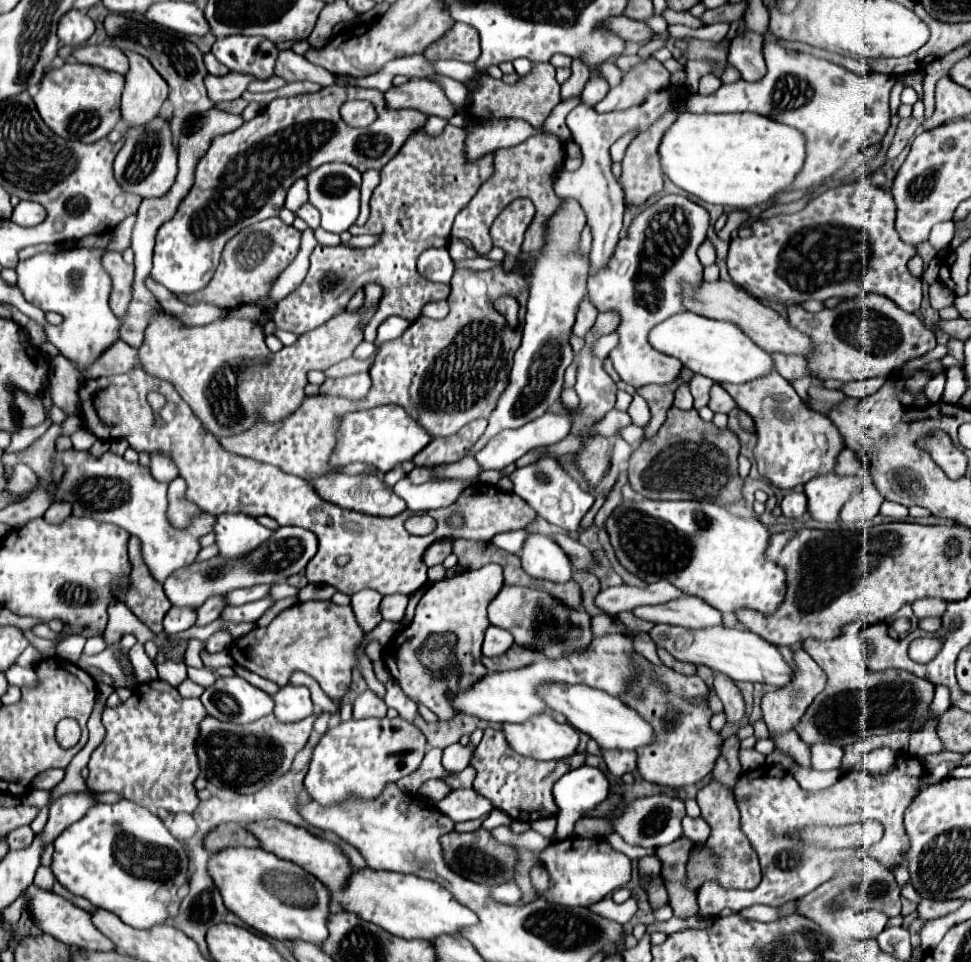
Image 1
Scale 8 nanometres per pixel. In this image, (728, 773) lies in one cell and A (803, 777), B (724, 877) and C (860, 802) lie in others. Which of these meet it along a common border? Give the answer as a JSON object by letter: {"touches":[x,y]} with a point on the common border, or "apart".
{"A":"apart","B":{"touches":[721,782]},"C":{"touches":[737,780]}}

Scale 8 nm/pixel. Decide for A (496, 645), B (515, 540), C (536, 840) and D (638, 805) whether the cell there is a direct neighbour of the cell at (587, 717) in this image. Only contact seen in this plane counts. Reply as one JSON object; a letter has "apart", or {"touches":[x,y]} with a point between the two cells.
{"A":"apart","B":"apart","C":"apart","D":"apart"}

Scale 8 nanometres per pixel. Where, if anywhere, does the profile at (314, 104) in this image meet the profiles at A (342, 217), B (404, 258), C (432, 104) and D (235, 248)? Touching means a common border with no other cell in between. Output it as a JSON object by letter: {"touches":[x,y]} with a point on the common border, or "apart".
{"A":{"touches":[331,162]},"B":{"touches":[401,146]},"C":{"touches":[402,108]},"D":{"touches":[223,250]}}

